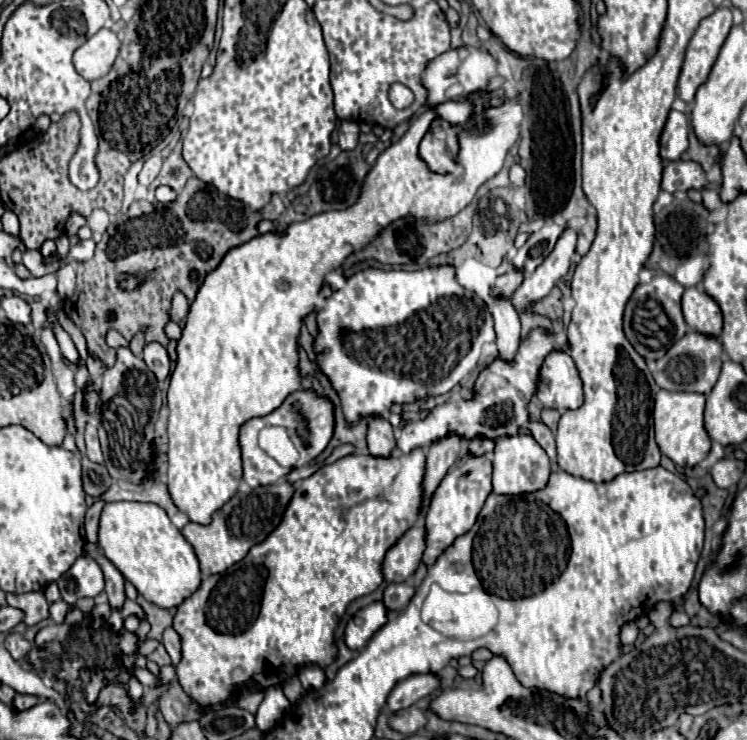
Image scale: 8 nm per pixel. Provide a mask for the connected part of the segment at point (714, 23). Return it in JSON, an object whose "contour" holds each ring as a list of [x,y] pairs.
{"contour":[[[719,7],[713,15],[705,17],[691,37],[685,61],[677,81],[677,97],[685,103],[691,103],[697,87],[707,79],[711,65],[715,63],[719,49],[723,47],[729,31],[731,31],[731,11]]]}

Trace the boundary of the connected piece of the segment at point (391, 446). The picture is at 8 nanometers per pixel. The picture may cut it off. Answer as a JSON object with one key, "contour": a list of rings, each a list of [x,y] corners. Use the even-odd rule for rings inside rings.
{"contour":[[[377,417],[377,421],[369,421],[367,443],[369,443],[369,453],[373,457],[391,457],[397,451],[391,423],[383,417]]]}

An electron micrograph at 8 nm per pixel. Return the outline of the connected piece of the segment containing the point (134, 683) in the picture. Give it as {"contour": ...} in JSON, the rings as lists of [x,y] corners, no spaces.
{"contour":[[[131,679],[131,681],[129,681],[127,697],[133,701],[133,705],[139,705],[139,703],[143,701],[143,685],[141,685],[137,679]]]}

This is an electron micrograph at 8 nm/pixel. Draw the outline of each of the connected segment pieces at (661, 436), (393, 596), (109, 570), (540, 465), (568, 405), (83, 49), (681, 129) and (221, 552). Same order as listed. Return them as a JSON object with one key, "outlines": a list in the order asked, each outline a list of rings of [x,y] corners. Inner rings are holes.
{"outlines":[[[[659,391],[655,397],[653,421],[655,421],[655,439],[663,455],[667,455],[675,465],[693,467],[701,463],[711,451],[711,439],[703,425],[705,395],[701,393],[675,393]]],[[[389,583],[385,589],[383,603],[391,613],[395,613],[401,611],[411,601],[413,595],[415,595],[415,587],[411,583]]],[[[89,543],[85,545],[85,553],[91,555],[93,559],[97,559],[101,569],[103,569],[103,575],[105,575],[105,593],[109,597],[111,607],[121,607],[123,601],[125,601],[125,591],[123,591],[125,579],[123,579],[121,571],[105,555],[101,555],[99,549],[93,549],[93,545],[89,545]]],[[[531,435],[517,437],[501,437],[495,443],[495,459],[493,459],[493,493],[497,495],[521,495],[533,493],[547,485],[551,473],[551,463],[547,453],[537,445]]],[[[549,353],[541,367],[537,399],[543,407],[567,411],[583,405],[583,387],[573,359],[567,353]]],[[[99,29],[91,39],[87,39],[73,55],[73,65],[77,73],[87,79],[95,81],[109,73],[117,55],[119,55],[121,41],[109,29]]],[[[671,111],[661,135],[661,159],[677,161],[689,145],[687,135],[689,135],[689,117],[681,111]]],[[[281,479],[267,487],[257,487],[257,489],[251,489],[249,485],[241,483],[233,501],[229,501],[225,509],[219,509],[213,515],[211,525],[187,523],[183,527],[183,535],[193,545],[199,557],[203,577],[227,571],[231,565],[239,563],[253,545],[265,541],[269,533],[281,523],[291,497],[293,497],[293,485],[287,479]]]]}

